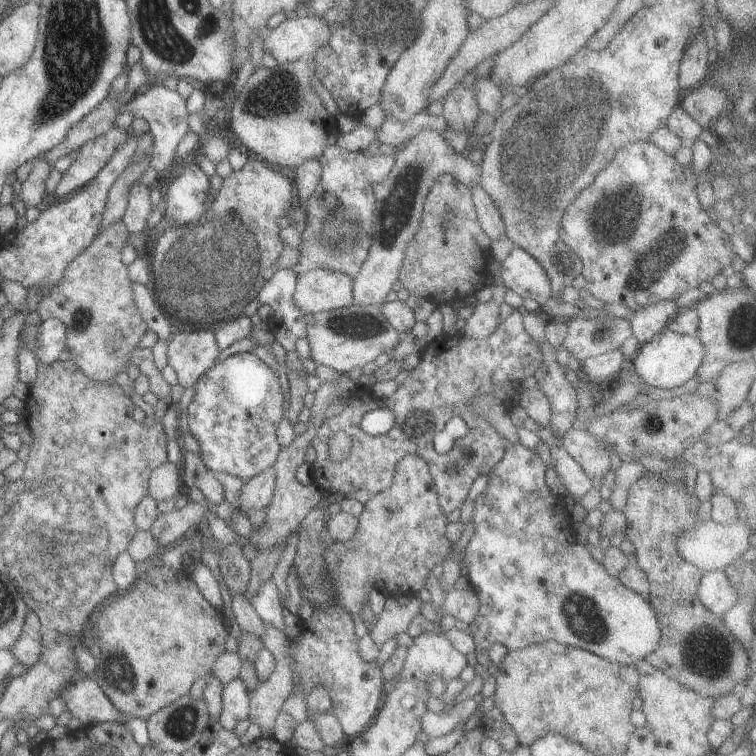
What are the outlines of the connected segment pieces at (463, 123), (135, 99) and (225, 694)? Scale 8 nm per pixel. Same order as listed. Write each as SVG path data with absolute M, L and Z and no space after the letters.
M459 82L455 85L441 100L442 104L441 116L446 122L447 133L454 131L471 133L472 128L474 127L475 119L478 117L480 111L474 97L474 92L471 89L466 89Z
M148 83L145 88L134 94L126 103L118 106L119 113L131 114L133 119L143 119L147 122L152 138L149 164L151 168L158 170L172 169L174 150L179 140L187 134L187 111L185 100L179 96L176 90L169 90L161 83Z
M239 677L229 679L222 685L220 713L217 722L228 731L246 719L248 715L248 694Z

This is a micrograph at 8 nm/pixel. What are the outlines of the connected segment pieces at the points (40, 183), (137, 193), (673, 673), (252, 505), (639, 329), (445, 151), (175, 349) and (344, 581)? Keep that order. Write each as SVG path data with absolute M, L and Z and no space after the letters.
M42 155L33 159L34 165L25 180L21 181L21 189L18 194L14 194L17 200L23 202L25 208L35 207L45 197L44 180L47 178L51 167L44 160Z
M137 181L129 187L121 220L128 233L141 233L147 228L146 220L151 211L149 202L151 187Z
M656 468L652 471L644 470L643 476L635 481L628 490L626 505L622 513L626 518L624 538L629 539L635 550L635 565L647 577L649 588L647 601L653 607L661 631L660 639L655 650L646 654L642 659L669 678L678 682L681 688L697 692L701 696L719 696L733 692L733 688L742 681L747 680L751 674L747 654L741 646L737 646L735 638L727 632L726 626L719 618L715 618L709 610L705 610L696 595L696 586L701 577L701 570L687 561L679 558L675 546L676 536L686 531L698 522L696 511L700 504L693 493L684 490L683 478L677 468Z
M271 467L249 478L239 489L235 510L249 515L265 508L274 491L274 472Z
M673 300L655 301L629 315L630 329L639 345L645 344L680 311Z
M431 127L421 129L402 145L401 150L393 153L394 165L389 174L372 186L375 199L372 237L359 272L352 278L353 305L380 305L384 302L387 292L398 278L405 247L418 231L426 194L440 174L449 173L469 188L478 184L480 166L472 164L465 154L456 153L447 142L447 134L437 132Z
M174 328L166 340L166 364L175 372L177 382L183 388L189 388L217 362L220 350L211 330L181 332Z
M405 455L394 466L389 488L369 496L362 506L358 523L351 538L346 541L328 541L323 550L324 562L328 568L330 586L333 588L335 604L357 619L360 608L367 601L367 592L376 588L386 598L402 595L415 596L424 587L425 578L432 566L441 562L452 545L444 535L445 515L440 511L437 495L428 471L427 463L417 455Z

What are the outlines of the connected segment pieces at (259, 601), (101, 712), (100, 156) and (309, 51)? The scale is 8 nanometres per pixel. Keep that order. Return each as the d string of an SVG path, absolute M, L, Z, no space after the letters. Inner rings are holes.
M269 579L260 589L250 598L249 602L255 609L257 616L263 623L273 625L277 630L283 631L283 607L278 597L278 590Z
M80 678L79 682L63 688L59 696L65 702L65 710L78 718L86 727L105 721L124 723L130 716L120 713L103 694L95 679Z
M111 126L103 134L82 144L78 148L77 157L70 162L53 189L53 200L65 199L95 178L113 151L122 145L128 136L125 129Z
M303 15L285 19L263 35L262 47L280 65L301 58L309 58L328 38L326 22Z

